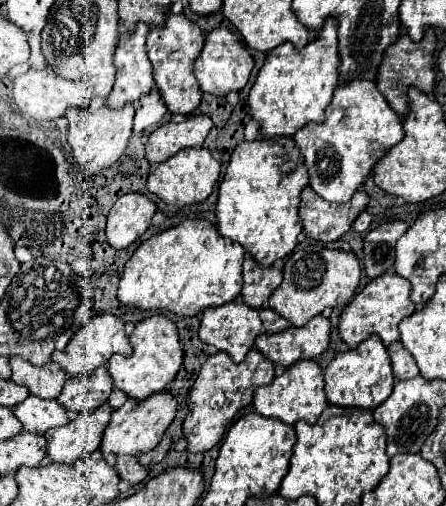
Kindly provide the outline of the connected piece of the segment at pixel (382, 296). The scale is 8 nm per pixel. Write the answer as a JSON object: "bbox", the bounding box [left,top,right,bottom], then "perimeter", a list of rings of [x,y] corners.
{"bbox":[338,272,416,348],"perimeter":[[[386,272],[384,276],[378,276],[370,284],[366,284],[362,288],[362,292],[358,292],[356,298],[342,310],[338,330],[340,330],[342,340],[350,348],[356,348],[370,334],[378,334],[384,344],[390,344],[390,342],[398,340],[398,324],[400,324],[400,320],[410,316],[414,310],[416,310],[416,306],[410,300],[410,284],[408,284],[408,280],[400,278],[398,274]]]}

